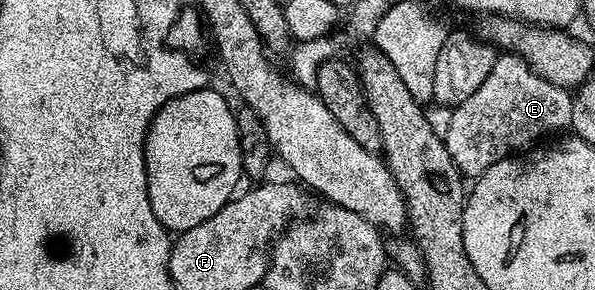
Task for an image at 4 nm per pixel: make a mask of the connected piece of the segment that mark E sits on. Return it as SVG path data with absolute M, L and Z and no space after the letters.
M502 52L488 80L472 92L459 106L449 111L450 123L444 129L444 141L456 168L463 176L477 176L483 174L492 164L502 158L509 158L527 148L533 147L537 138L545 134L554 134L557 130L566 130L572 120L572 104L574 103L571 91L564 86L557 86L544 80L539 74L527 67L524 59L517 54Z

